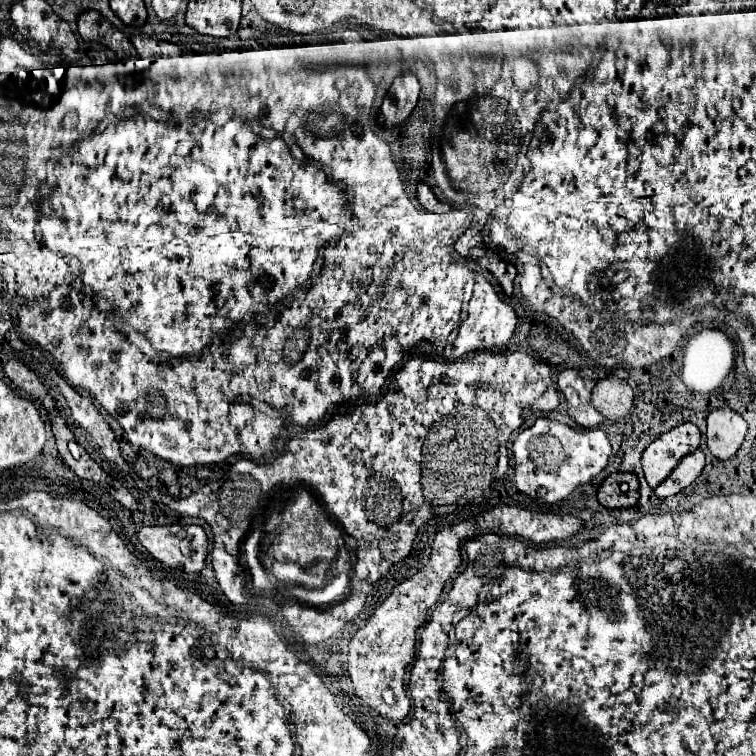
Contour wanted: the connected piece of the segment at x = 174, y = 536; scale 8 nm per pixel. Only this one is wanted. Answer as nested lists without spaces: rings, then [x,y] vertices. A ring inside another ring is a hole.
[[[146,526],[138,540],[156,560],[172,568],[200,572],[206,564],[208,536],[200,526]]]

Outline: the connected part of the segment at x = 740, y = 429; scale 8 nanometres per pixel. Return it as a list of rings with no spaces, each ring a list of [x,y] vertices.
[[[716,408],[710,412],[706,444],[716,458],[720,460],[732,458],[742,446],[744,436],[746,436],[746,422],[738,412],[730,408]]]

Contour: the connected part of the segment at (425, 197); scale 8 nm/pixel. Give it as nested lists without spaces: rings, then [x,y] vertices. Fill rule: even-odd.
[[[418,182],[418,200],[426,210],[430,210],[430,212],[438,210],[440,200],[434,196],[434,192],[430,190],[430,186],[426,182]]]

